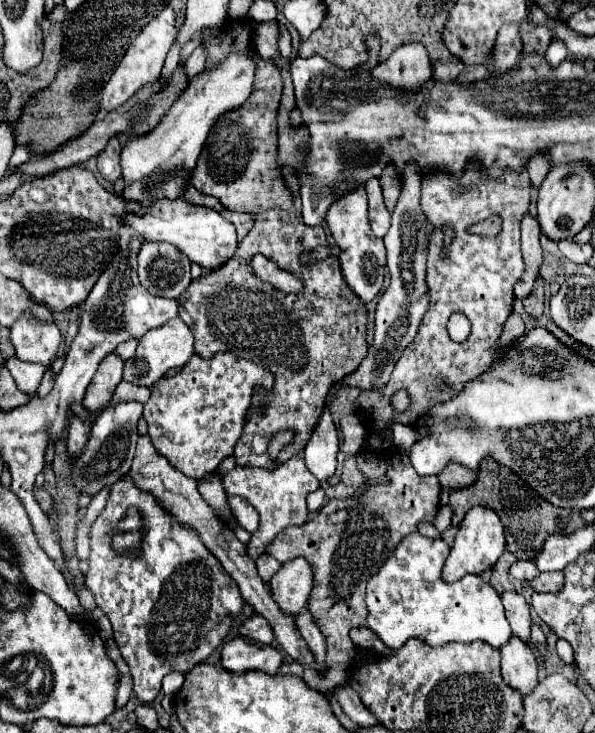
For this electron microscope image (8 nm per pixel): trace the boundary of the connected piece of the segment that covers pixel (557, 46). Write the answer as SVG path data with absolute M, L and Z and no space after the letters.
M553 40L546 52L549 65L551 67L558 67L562 59L566 59L566 57L568 57L568 51L565 46L560 41Z

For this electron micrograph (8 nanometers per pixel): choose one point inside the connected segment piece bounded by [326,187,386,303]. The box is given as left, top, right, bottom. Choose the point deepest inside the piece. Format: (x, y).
(362, 256)

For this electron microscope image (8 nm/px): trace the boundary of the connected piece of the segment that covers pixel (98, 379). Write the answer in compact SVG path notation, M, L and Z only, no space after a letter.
M110 353L108 357L102 359L94 379L90 381L90 385L84 393L82 405L86 411L98 413L112 401L114 389L122 381L122 365L124 365L124 361L120 357L116 357L114 353Z

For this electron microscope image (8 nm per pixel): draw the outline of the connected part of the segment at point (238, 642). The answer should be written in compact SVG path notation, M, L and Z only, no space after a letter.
M236 637L224 645L220 665L230 673L264 671L274 675L282 665L282 653L270 645L248 641L248 637Z

